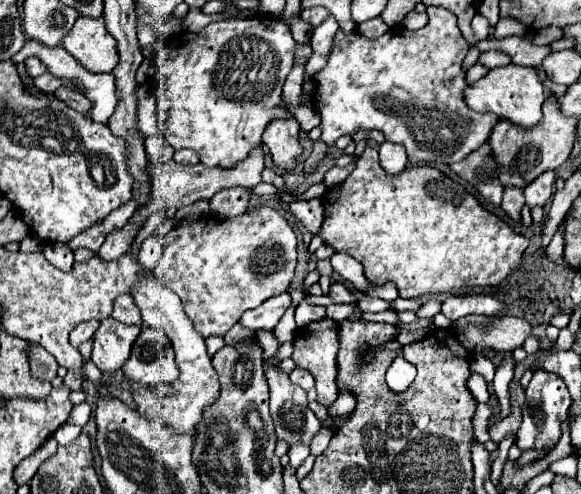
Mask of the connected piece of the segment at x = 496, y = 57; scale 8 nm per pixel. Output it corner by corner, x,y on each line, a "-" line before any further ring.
488,50
488,52
480,52
478,60
482,64
486,64
488,68
496,68
496,66
504,66
504,64
510,64
510,56
504,54
504,52
498,52
498,50

